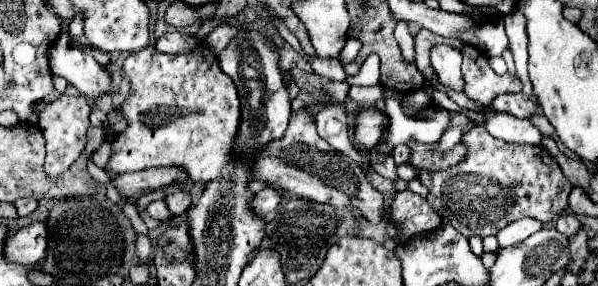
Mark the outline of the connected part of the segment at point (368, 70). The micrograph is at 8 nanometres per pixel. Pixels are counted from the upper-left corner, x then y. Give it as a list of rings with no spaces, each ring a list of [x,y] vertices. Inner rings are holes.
[[[371,54],[363,63],[360,73],[356,76],[347,76],[350,85],[375,86],[379,84],[380,60],[378,55]]]

